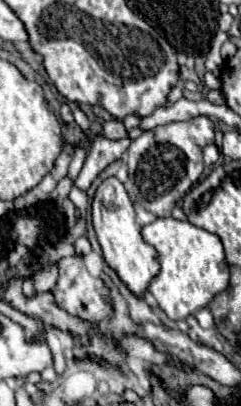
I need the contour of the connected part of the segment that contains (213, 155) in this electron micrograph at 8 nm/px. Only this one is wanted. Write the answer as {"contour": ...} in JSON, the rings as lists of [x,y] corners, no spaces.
{"contour":[[[215,143],[206,146],[203,150],[203,159],[206,166],[213,166],[220,160],[221,152]]]}

